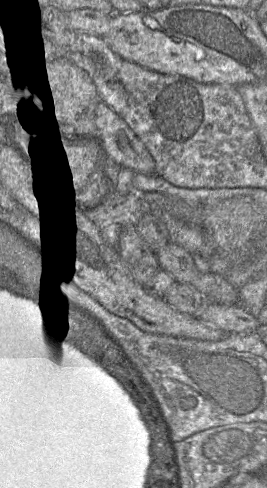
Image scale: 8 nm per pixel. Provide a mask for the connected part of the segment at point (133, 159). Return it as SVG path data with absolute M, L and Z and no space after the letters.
M102 100L98 102L95 108L95 123L106 154L119 166L129 168L135 173L155 175L154 159L145 145L127 123Z

